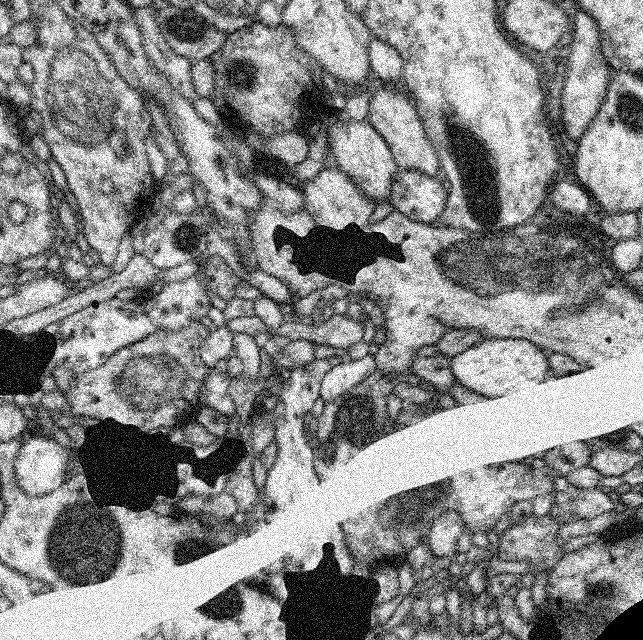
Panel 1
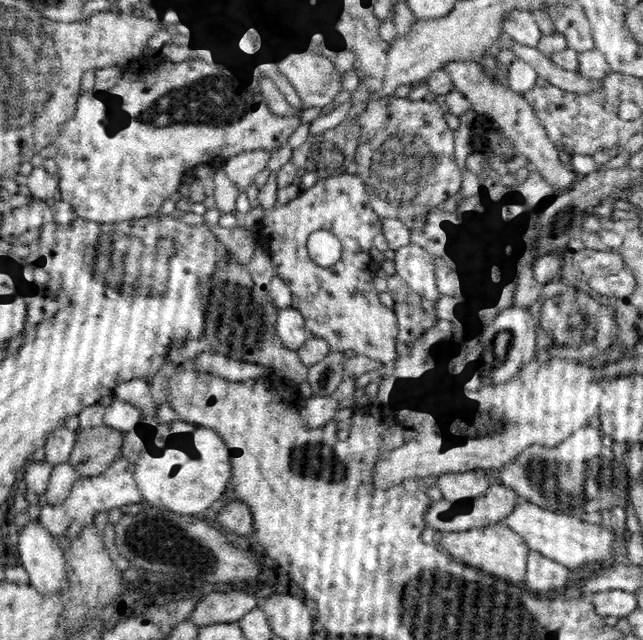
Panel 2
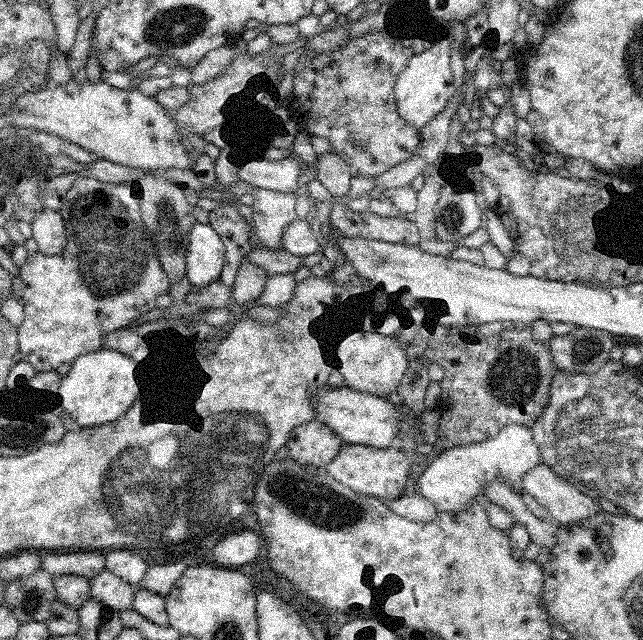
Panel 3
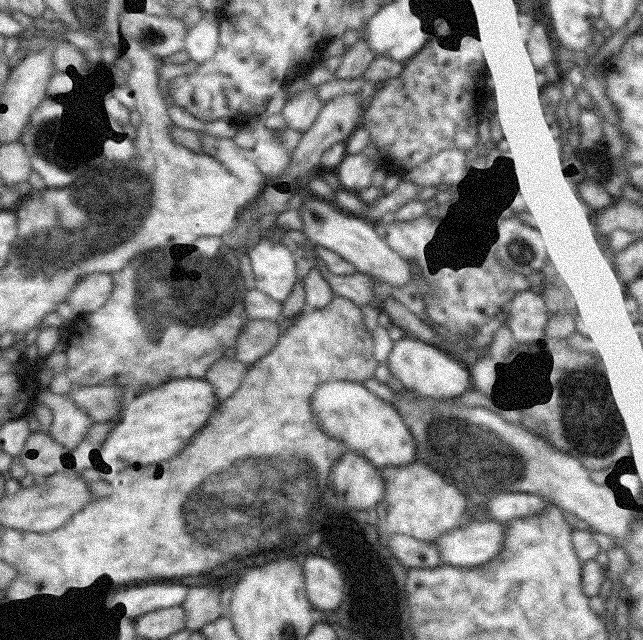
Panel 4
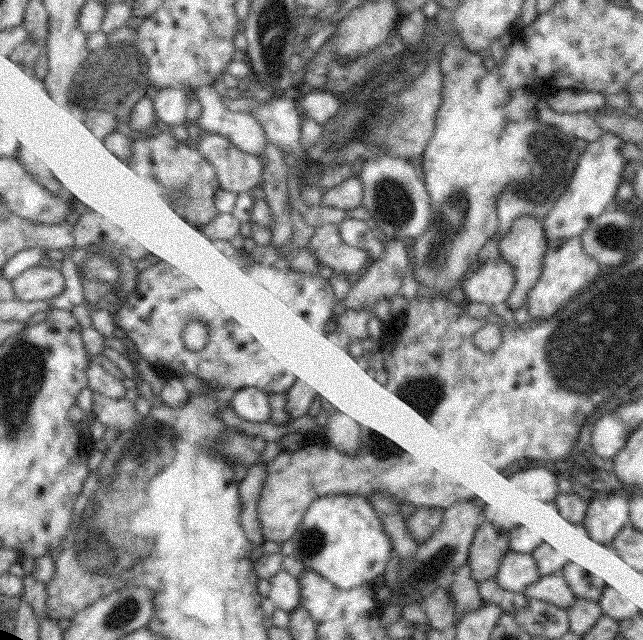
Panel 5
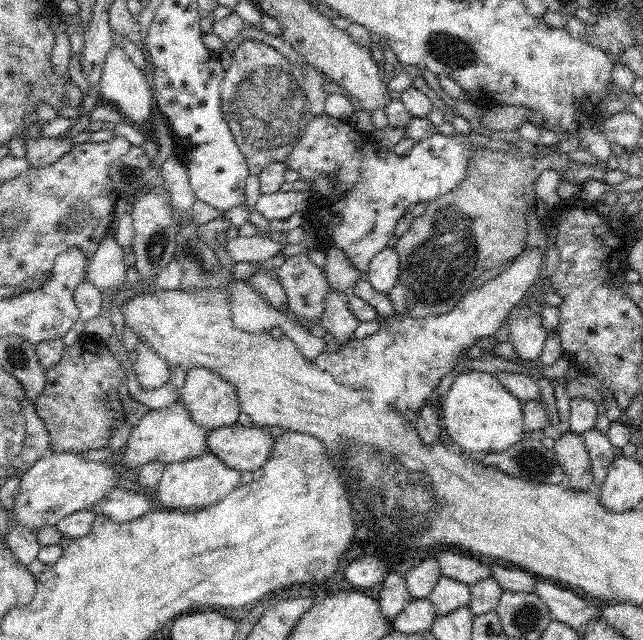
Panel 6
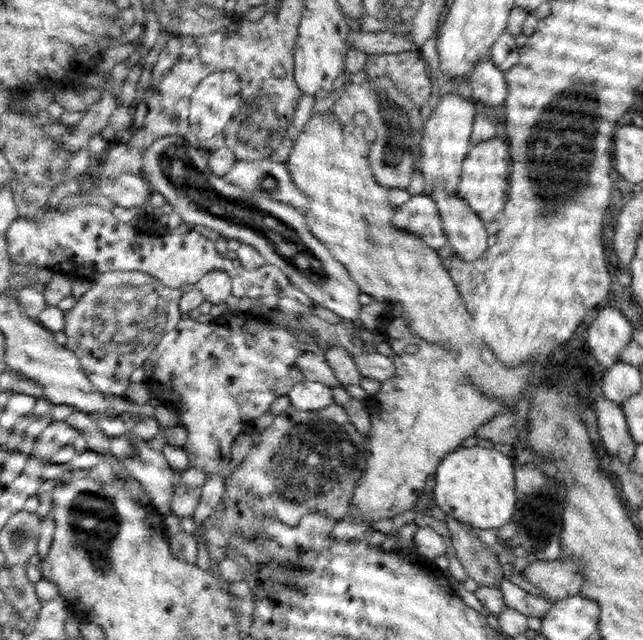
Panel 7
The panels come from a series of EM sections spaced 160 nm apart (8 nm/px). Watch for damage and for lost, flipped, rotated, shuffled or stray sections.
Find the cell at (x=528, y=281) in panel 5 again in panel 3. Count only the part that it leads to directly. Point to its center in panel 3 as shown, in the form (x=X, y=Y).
(x=314, y=445)

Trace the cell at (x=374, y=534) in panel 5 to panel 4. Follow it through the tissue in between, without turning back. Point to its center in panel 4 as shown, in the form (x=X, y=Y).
(x=161, y=420)

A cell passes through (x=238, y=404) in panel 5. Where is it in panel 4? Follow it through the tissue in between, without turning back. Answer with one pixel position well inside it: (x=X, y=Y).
(x=272, y=264)

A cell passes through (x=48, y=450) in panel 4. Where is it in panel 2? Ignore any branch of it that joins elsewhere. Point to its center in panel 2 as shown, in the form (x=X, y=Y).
(x=94, y=585)

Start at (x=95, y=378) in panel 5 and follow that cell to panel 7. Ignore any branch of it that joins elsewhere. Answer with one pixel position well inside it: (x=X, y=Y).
(x=152, y=468)

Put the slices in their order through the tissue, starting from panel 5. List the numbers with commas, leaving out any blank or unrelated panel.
5, 2, 7, 6, 1, 3, 4

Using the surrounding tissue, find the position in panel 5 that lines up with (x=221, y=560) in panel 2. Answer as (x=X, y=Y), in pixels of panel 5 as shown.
(x=442, y=549)

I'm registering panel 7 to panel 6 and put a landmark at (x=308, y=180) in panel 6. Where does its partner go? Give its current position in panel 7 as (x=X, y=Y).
(x=202, y=333)

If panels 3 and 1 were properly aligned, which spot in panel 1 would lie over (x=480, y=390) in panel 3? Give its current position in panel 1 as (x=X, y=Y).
(x=275, y=100)

